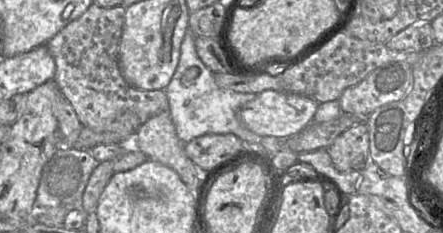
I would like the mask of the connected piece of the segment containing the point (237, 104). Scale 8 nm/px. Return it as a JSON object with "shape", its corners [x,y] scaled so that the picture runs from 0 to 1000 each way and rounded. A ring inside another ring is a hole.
{"shape":[[[429,129],[420,137],[409,189],[402,283],[386,352],[372,378],[381,433],[379,485],[393,528],[402,592],[420,618],[440,592],[467,575],[521,571],[549,601],[555,627],[580,627],[612,661],[630,644],[655,644],[641,639],[641,605],[648,592],[587,584],[551,541],[542,515],[542,468],[555,442],[576,425],[580,403],[537,399],[494,378],[485,356],[485,313],[465,288],[445,236],[440,206],[442,159]],[[431,288],[449,292],[451,313],[433,365],[418,373],[409,356],[409,330]]]}

